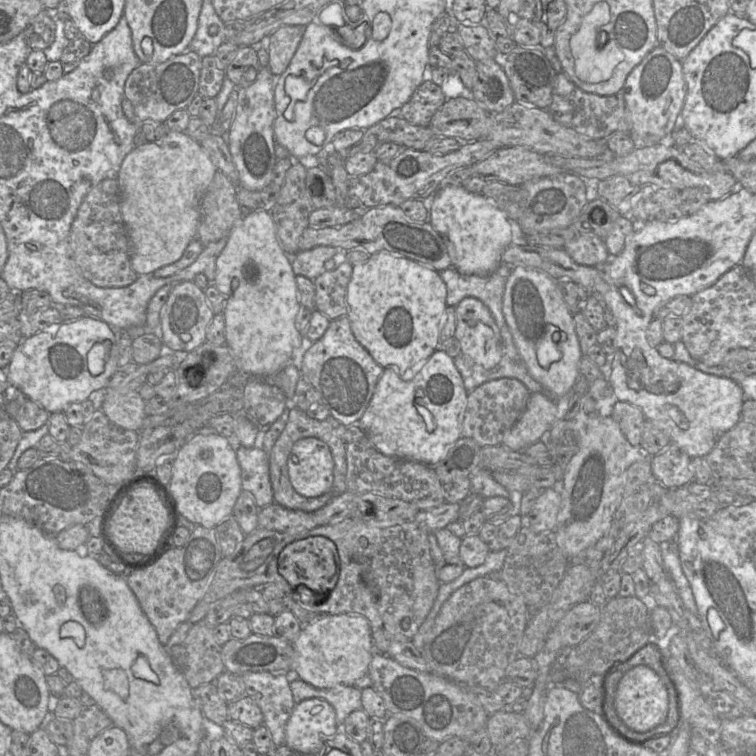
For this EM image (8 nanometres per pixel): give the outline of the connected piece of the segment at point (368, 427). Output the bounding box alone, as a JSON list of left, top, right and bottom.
[358,349,468,468]

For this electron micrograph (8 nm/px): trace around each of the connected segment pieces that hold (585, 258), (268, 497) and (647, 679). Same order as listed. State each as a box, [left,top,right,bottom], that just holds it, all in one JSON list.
[[564,235,609,267],[236,446,274,509],[615,665,668,733]]

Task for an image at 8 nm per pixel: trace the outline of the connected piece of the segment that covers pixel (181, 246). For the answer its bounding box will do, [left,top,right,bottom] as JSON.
[117,131,217,275]

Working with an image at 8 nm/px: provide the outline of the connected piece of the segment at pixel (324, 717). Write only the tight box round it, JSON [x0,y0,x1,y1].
[285,698,341,755]

